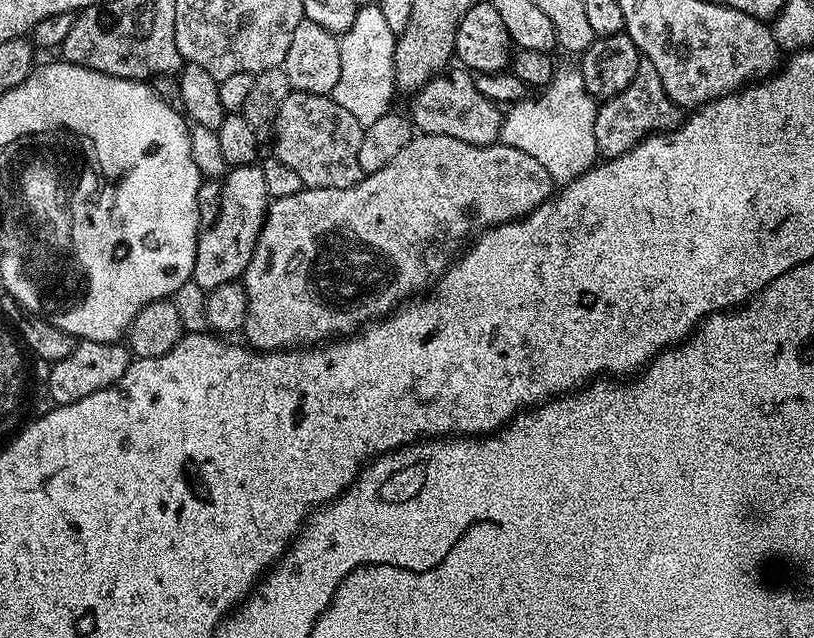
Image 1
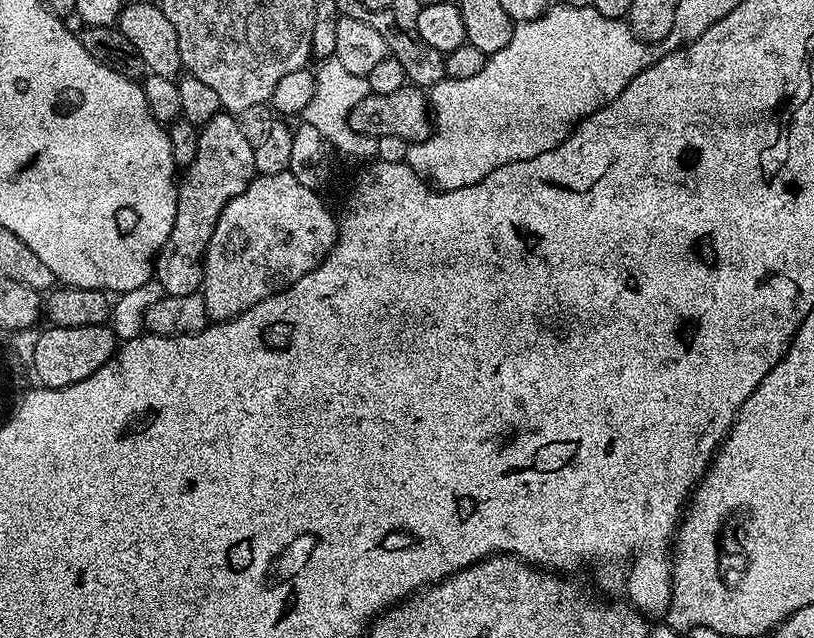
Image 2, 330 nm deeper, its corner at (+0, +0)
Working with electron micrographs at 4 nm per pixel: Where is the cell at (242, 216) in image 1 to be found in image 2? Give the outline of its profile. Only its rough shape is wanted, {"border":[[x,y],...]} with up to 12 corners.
{"border":[[233,113],[200,128],[154,265],[165,296],[201,291],[230,198],[257,175]]}

